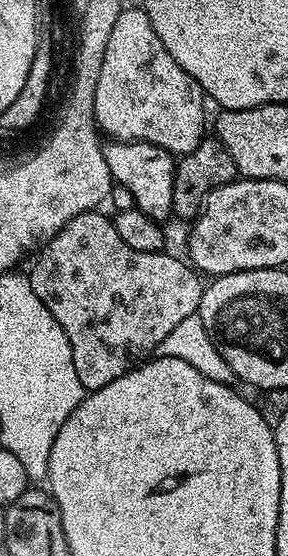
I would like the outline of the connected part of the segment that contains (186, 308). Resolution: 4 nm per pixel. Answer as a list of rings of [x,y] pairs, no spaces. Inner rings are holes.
[[[103,212],[73,216],[73,220],[69,220],[69,224],[65,224],[65,228],[38,251],[39,259],[29,270],[33,292],[41,296],[41,304],[53,312],[65,336],[69,336],[77,380],[81,380],[87,392],[117,380],[117,376],[127,373],[140,360],[154,355],[157,346],[181,320],[197,313],[205,285],[204,279],[174,253],[154,254],[129,248],[129,244],[117,236],[114,221],[99,213]]]

